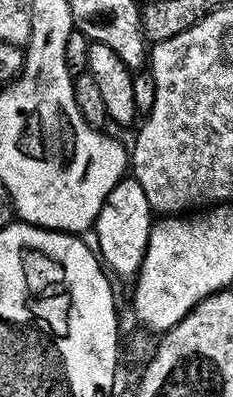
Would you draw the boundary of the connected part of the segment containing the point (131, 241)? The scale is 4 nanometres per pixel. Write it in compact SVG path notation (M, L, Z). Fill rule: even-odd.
M132 177L122 179L121 184L111 193L111 197L107 197L95 224L96 250L104 266L111 271L113 267L114 276L117 274L121 279L133 281L140 275L141 266L146 259L145 254L153 242L154 222L155 212L151 201L147 201L147 193L143 193L143 185L139 185Z

